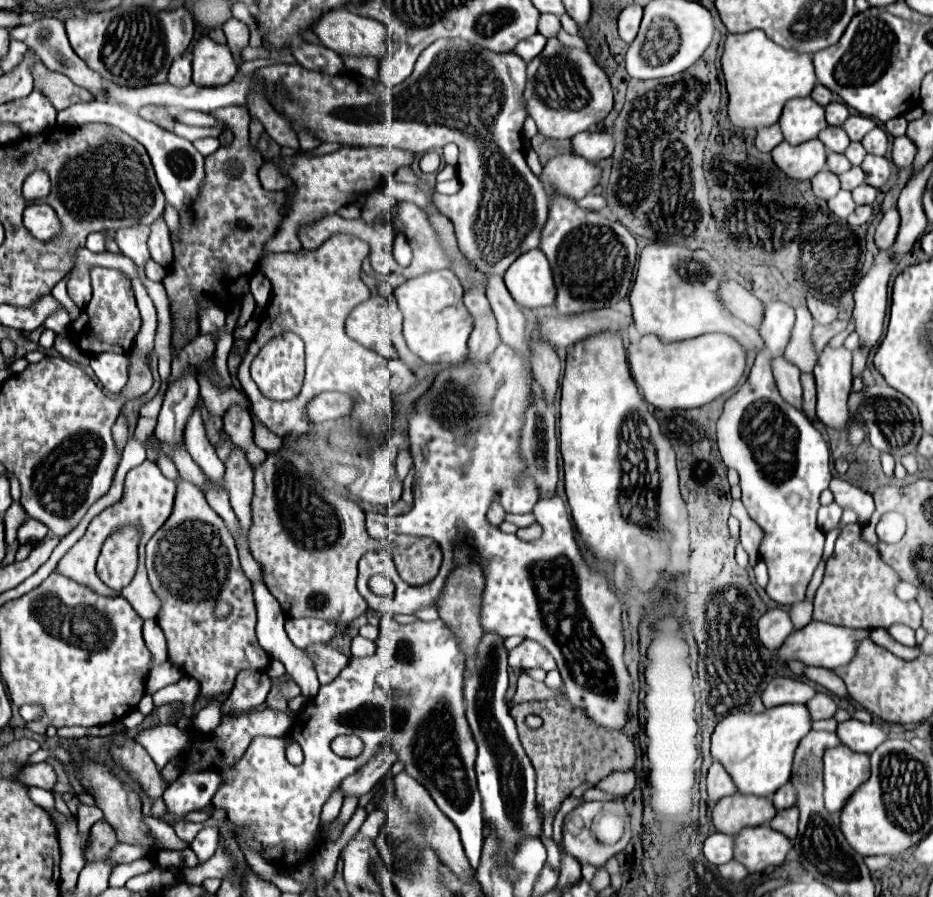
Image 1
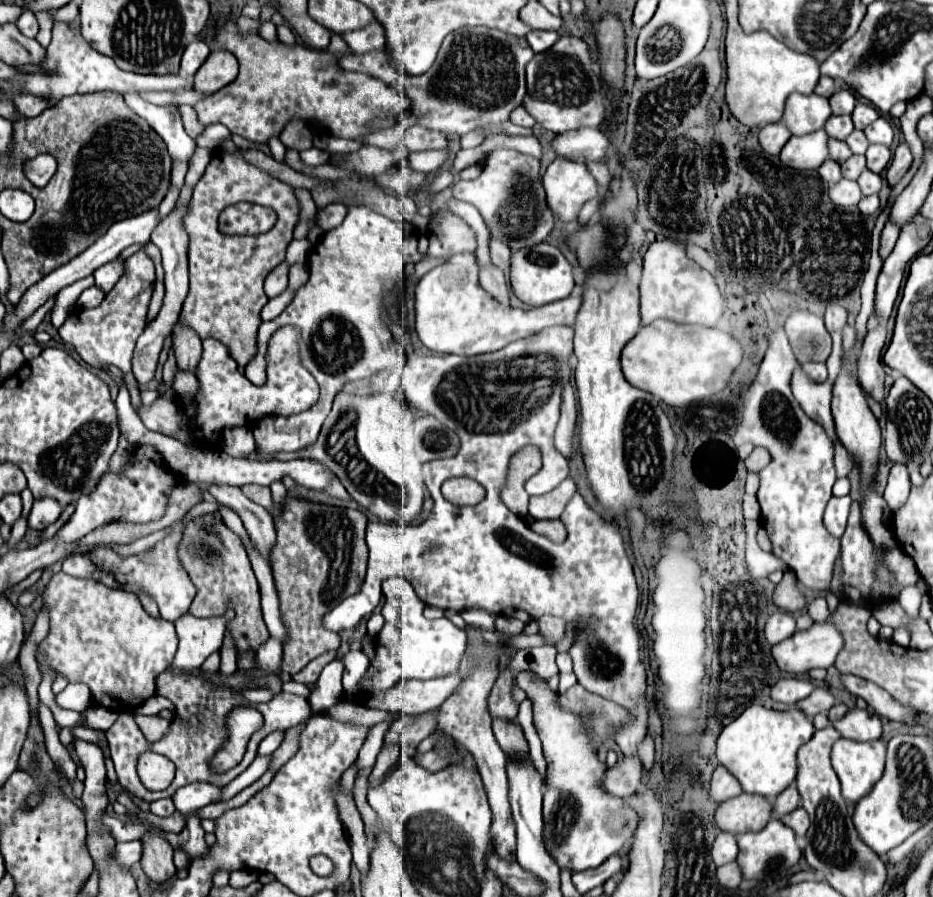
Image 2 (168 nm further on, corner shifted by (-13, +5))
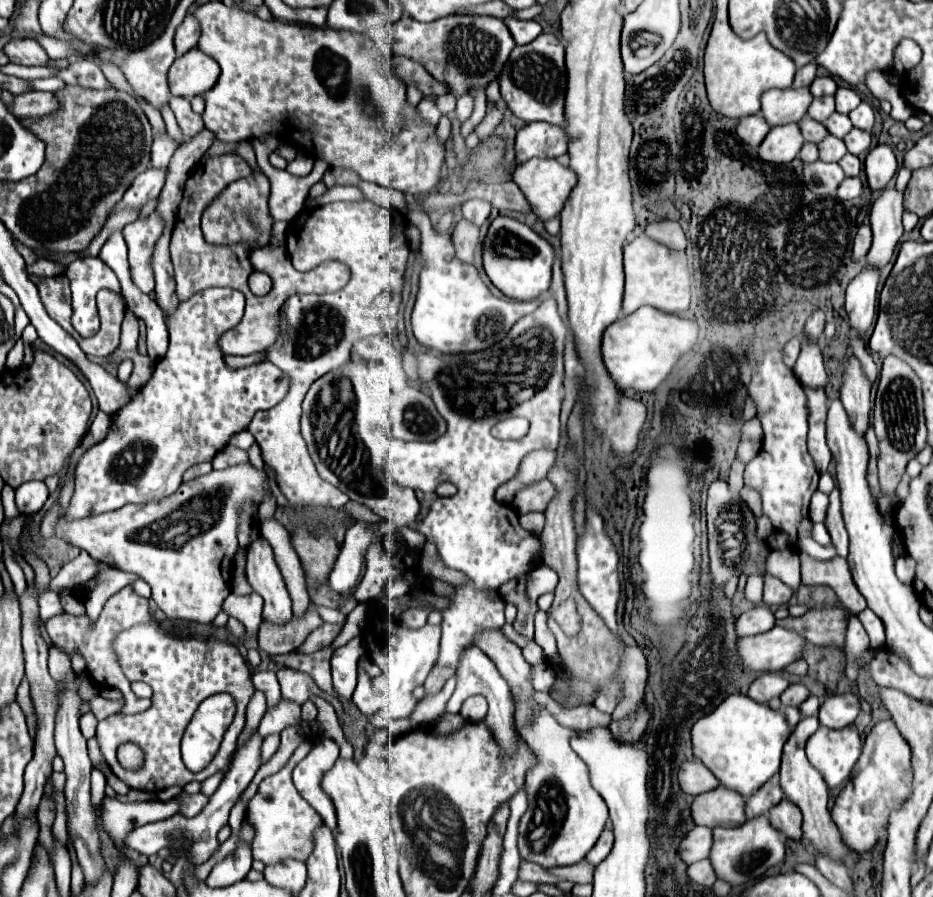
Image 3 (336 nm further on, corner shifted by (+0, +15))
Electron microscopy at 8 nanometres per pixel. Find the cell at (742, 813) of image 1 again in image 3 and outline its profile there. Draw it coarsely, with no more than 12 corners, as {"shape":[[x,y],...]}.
{"shape":[[718,786],[694,798],[692,820],[710,828],[746,822],[744,798]]}

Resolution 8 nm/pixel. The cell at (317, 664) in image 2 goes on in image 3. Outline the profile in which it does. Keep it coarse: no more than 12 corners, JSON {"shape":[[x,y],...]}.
{"shape":[[324,622],[302,644],[304,654],[330,646],[340,624]]}

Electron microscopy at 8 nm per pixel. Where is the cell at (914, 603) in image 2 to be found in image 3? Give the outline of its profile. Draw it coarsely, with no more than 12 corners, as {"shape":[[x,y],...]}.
{"shape":[[910,556],[896,560],[896,576],[902,582],[914,578],[916,560]]}

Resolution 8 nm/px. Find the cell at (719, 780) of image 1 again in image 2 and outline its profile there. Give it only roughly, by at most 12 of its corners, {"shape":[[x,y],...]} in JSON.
{"shape":[[717,766],[711,798],[721,804],[743,788],[725,766]]}

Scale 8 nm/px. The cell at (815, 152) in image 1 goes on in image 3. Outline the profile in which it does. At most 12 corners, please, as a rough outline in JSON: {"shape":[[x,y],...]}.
{"shape":[[798,124],[774,126],[758,154],[772,164],[798,156],[804,138]]}

